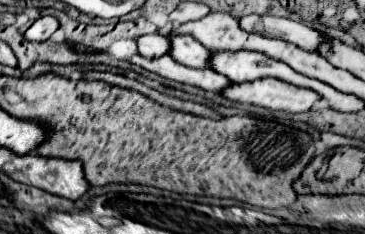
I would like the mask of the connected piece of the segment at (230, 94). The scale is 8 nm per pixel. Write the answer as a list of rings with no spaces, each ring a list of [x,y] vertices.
[[[272,77],[248,83],[232,83],[226,89],[222,89],[220,95],[236,103],[252,103],[264,109],[288,111],[288,113],[304,113],[320,97],[310,89],[302,89]]]

